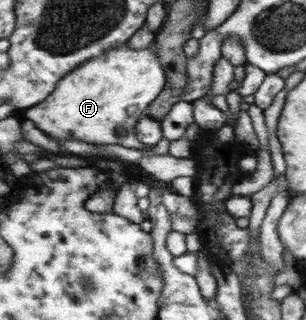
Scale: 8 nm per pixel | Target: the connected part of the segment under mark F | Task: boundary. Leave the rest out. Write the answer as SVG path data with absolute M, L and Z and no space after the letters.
M128 43L123 46L104 51L103 55L87 60L70 74L66 75L56 90L46 99L44 104L37 104L25 112L27 122L36 122L46 134L64 140L64 138L78 138L90 144L122 144L126 148L150 151L154 146L145 145L137 136L135 128L139 120L148 114L149 107L162 94L167 86L167 72L160 62L156 48L132 48Z

